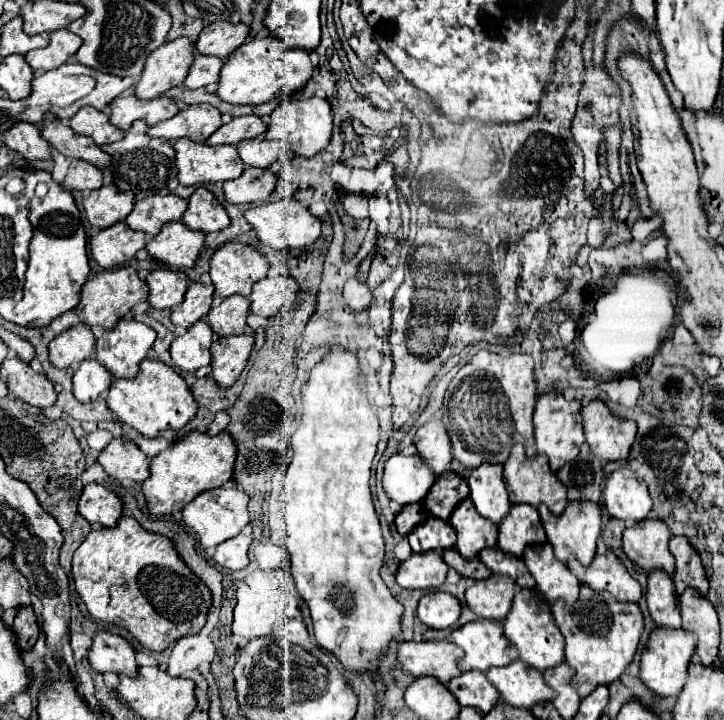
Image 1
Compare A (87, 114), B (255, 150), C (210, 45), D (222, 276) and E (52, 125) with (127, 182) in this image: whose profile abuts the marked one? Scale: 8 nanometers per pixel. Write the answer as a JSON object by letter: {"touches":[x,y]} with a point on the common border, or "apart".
{"A":{"touches":[115,141]},"B":"apart","C":"apart","D":"apart","E":{"touches":[108,155]}}

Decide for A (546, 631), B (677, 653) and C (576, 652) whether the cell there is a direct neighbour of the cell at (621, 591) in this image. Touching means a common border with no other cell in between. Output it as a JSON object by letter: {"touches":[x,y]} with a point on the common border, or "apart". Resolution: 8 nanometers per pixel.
{"A":"apart","B":"apart","C":{"touches":[607,592]}}

